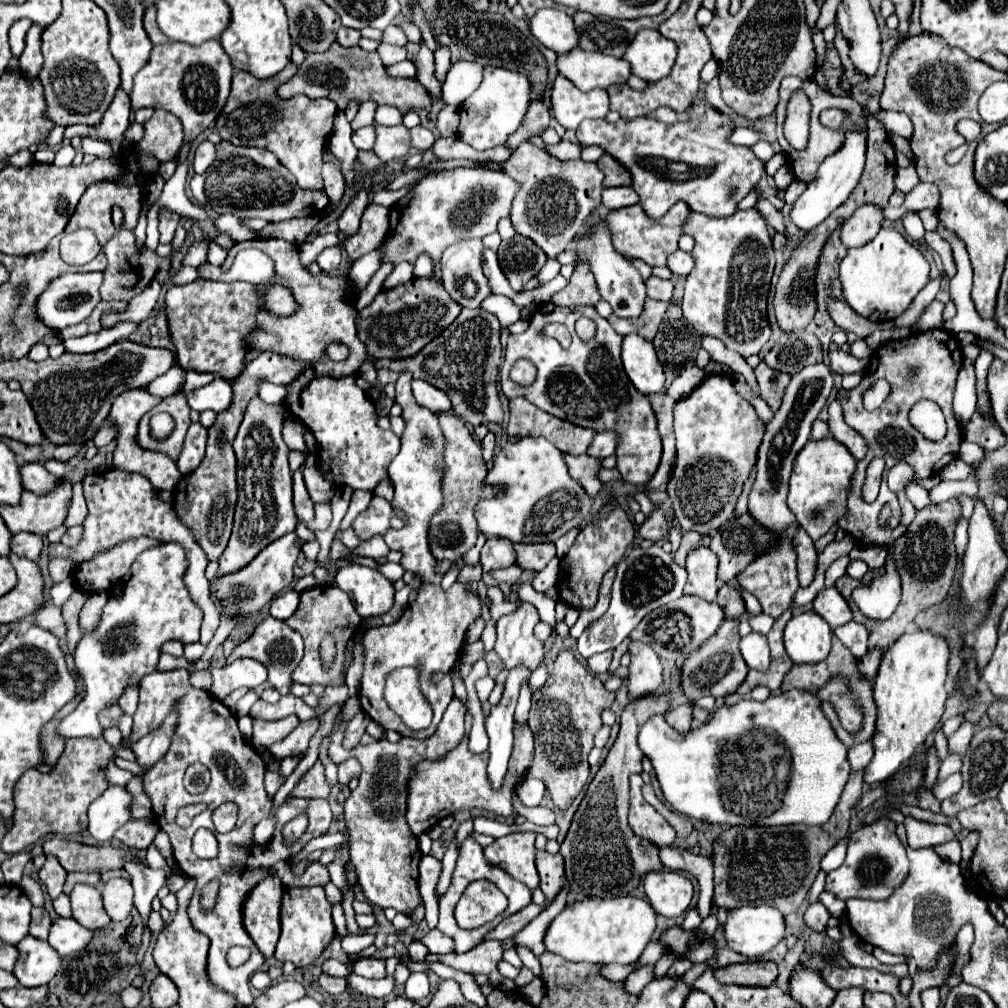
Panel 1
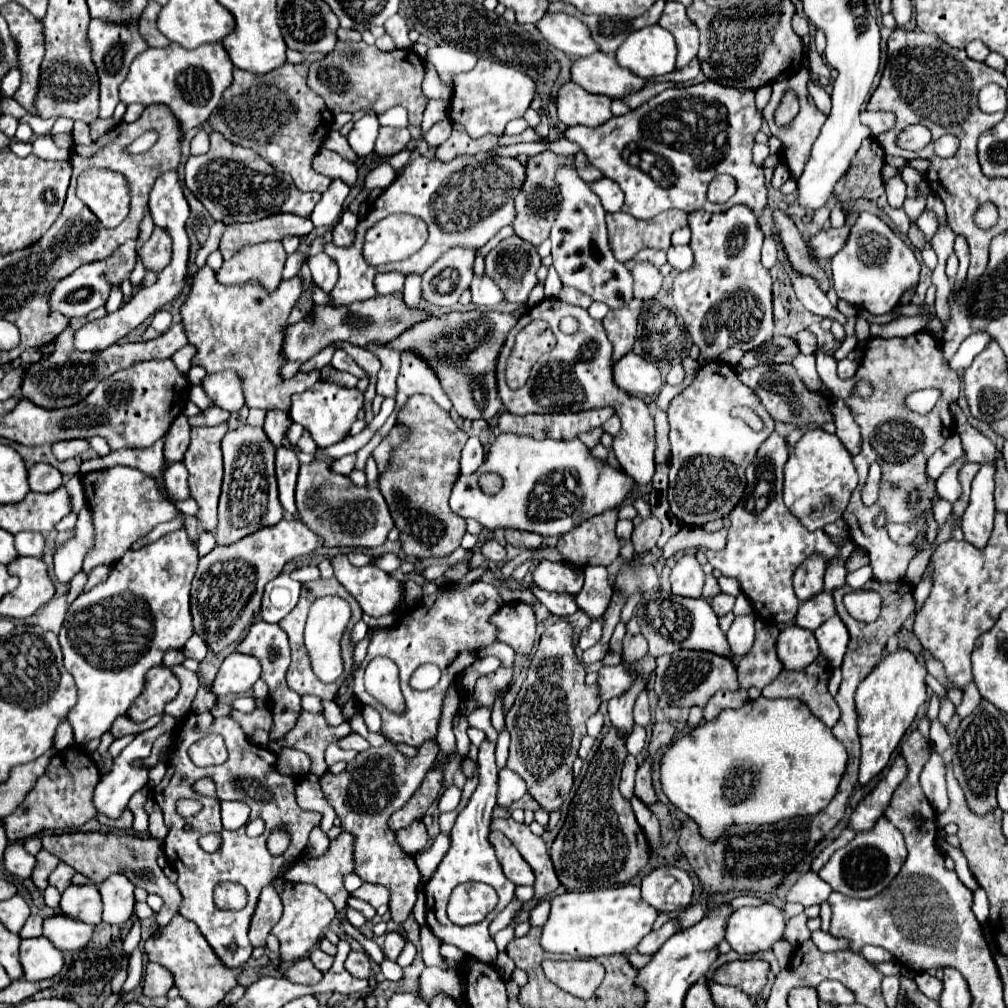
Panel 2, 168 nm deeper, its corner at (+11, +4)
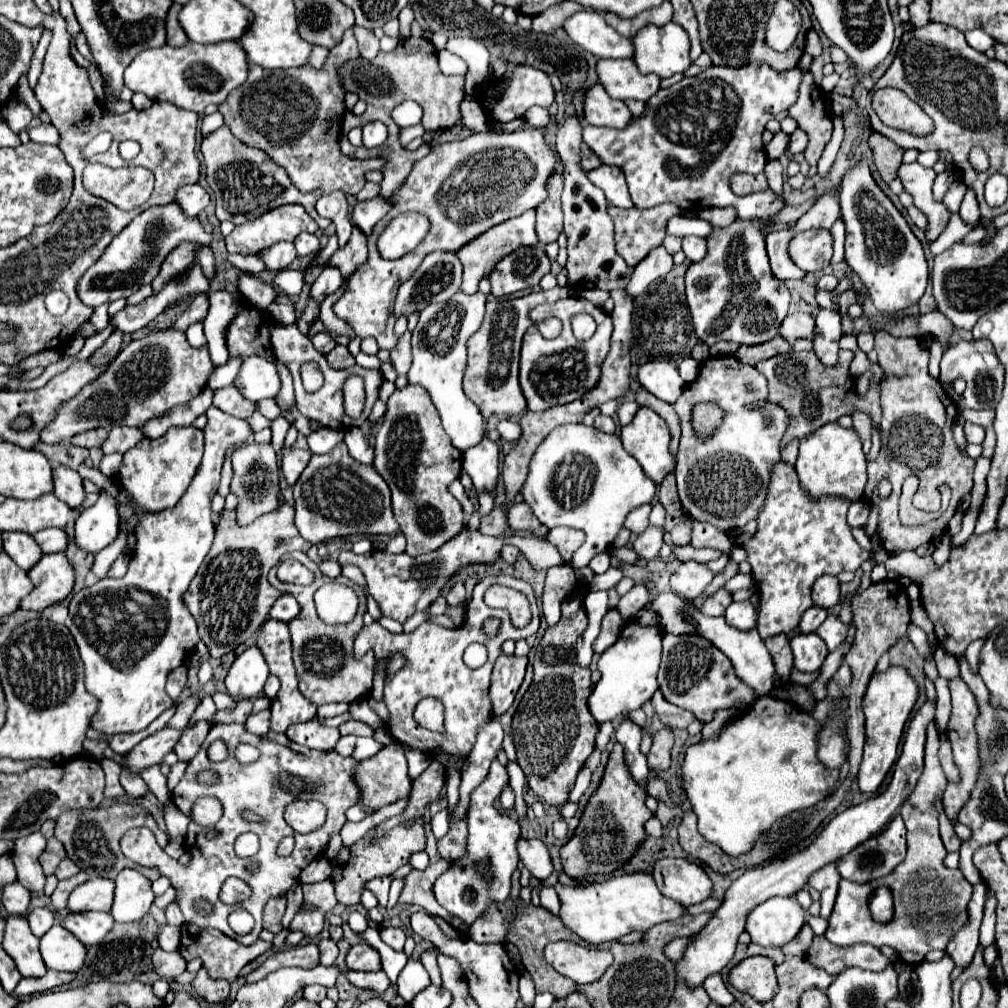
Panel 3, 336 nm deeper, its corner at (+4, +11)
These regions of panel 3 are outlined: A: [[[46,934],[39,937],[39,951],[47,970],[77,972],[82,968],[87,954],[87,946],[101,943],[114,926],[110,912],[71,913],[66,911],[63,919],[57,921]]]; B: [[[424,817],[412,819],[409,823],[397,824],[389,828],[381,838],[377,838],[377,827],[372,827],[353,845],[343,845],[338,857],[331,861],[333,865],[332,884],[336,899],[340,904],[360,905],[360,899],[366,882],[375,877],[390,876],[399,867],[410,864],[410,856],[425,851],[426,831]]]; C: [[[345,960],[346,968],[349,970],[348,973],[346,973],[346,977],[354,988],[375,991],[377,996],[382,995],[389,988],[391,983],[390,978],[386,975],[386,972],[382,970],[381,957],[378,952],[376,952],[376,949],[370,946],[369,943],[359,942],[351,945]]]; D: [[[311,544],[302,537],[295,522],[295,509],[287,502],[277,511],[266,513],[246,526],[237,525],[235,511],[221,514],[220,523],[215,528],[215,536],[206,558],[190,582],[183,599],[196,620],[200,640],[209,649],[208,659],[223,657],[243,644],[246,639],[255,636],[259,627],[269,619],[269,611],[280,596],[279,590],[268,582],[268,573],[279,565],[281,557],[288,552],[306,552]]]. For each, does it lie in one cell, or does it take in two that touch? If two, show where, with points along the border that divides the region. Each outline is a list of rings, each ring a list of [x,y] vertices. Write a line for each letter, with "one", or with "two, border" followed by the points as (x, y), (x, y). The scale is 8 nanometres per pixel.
A: two, border (57, 924), (68, 930), (86, 946)
B: one
C: two, border (349, 970), (365, 971), (381, 970)
D: one

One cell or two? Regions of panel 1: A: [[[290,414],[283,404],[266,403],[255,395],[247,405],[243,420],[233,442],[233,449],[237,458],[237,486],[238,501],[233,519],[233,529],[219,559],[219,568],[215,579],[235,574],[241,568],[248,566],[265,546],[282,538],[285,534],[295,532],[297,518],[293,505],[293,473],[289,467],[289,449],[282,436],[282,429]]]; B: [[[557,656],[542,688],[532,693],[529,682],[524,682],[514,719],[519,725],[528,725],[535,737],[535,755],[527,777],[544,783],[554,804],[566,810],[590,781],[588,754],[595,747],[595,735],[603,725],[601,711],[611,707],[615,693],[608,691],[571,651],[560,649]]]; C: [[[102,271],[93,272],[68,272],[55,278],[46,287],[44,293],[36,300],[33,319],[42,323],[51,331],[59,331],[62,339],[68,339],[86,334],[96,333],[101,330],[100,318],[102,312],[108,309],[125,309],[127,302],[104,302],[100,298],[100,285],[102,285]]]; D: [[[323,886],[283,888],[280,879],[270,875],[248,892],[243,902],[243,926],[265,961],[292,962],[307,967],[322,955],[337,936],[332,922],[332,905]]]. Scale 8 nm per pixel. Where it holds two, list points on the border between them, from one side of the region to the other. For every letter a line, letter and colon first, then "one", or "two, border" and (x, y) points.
A: one
B: two, border (532, 693), (529, 709), (526, 724)
C: two, border (101, 301), (83, 320), (59, 331)
D: two, border (284, 888), (279, 902), (280, 933), (273, 953), (274, 959)

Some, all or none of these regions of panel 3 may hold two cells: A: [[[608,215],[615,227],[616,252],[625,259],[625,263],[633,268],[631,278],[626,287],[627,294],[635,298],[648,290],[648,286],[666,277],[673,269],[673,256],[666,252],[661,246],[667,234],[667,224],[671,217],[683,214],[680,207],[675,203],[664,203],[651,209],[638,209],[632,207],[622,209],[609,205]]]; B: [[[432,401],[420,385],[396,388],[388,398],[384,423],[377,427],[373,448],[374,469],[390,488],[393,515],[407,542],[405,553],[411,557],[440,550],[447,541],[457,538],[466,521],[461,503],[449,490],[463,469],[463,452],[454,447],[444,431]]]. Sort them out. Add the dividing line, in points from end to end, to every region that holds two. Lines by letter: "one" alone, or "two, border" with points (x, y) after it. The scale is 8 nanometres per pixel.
A: two, border (660, 246), (652, 248), (632, 267)
B: one

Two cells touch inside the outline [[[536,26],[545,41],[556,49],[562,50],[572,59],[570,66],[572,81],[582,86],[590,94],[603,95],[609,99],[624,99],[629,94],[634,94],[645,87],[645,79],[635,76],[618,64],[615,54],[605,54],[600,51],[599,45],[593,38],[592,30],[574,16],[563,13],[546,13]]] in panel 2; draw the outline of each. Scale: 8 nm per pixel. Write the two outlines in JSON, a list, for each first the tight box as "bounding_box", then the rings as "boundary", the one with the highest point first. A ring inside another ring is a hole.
[{"bounding_box":[536,13,600,59],"boundary":[[[546,13],[536,26],[545,41],[565,52],[571,59],[587,57],[600,51],[592,30],[574,16]]]},{"bounding_box":[571,52,645,99],"boundary":[[[596,52],[572,59],[571,79],[590,94],[624,99],[645,87],[645,79],[618,64],[615,54]]]}]

